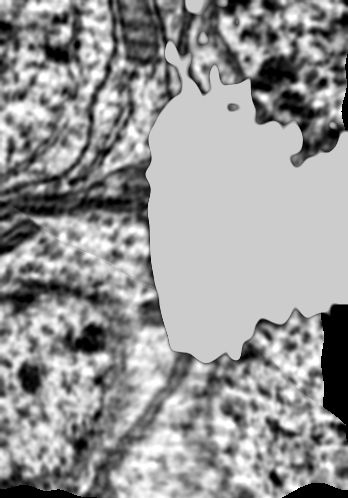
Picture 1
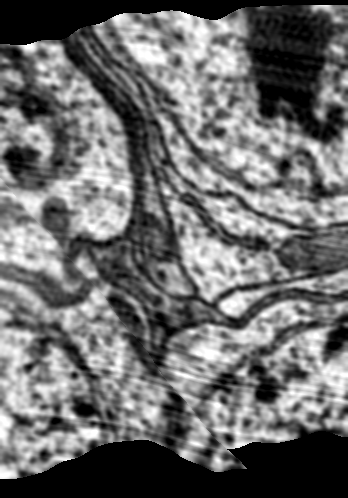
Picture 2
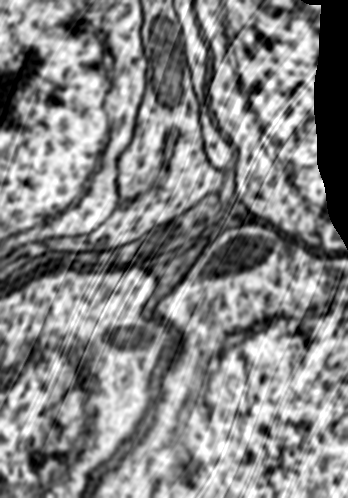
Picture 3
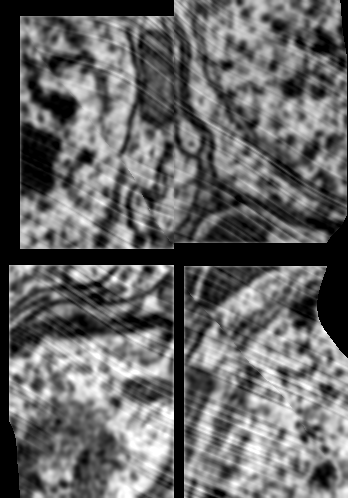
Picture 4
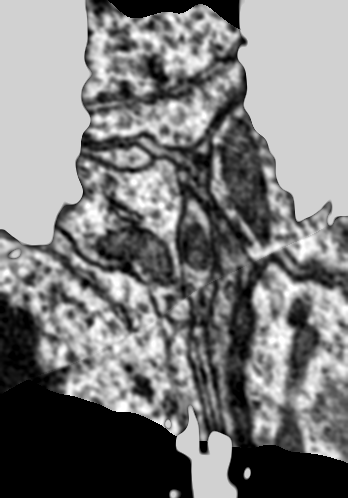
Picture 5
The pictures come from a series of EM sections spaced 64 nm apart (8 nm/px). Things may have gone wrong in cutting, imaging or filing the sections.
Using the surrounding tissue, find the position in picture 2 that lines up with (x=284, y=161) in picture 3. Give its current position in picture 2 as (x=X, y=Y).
(x=238, y=376)

